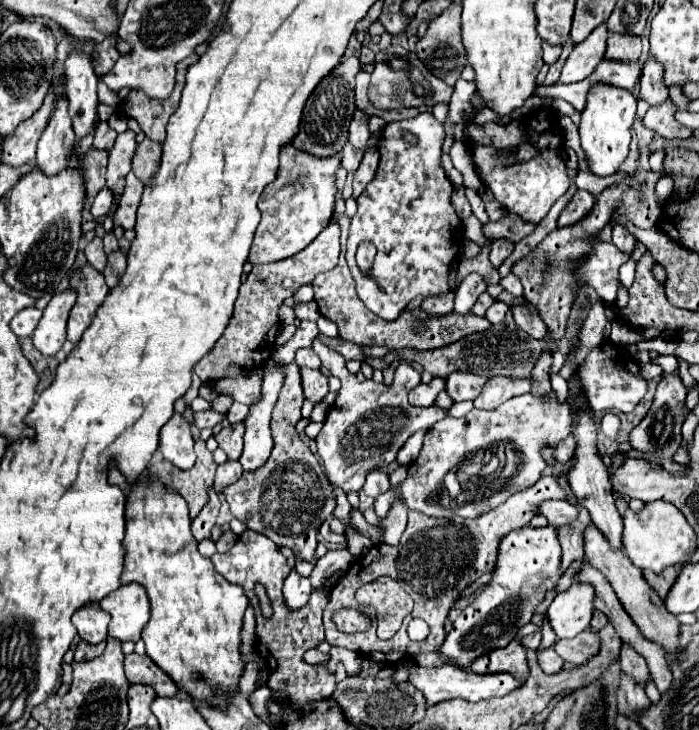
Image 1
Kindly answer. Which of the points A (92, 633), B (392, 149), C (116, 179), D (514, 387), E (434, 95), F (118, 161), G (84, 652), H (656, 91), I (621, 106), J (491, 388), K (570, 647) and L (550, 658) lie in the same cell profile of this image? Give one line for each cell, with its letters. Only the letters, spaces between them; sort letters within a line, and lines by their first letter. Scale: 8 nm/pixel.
A
B
C F
D J
E
G
H
I
K
L

